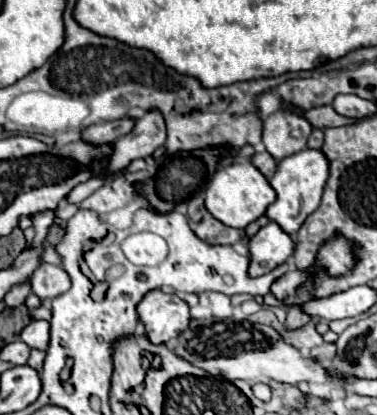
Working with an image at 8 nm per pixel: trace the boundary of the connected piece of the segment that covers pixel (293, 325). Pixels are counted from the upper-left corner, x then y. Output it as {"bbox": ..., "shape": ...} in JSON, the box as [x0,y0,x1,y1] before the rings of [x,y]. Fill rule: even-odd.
{"bbox":[283,309,309,331],"shape":[[[287,309],[287,319],[283,321],[285,331],[299,329],[299,327],[303,327],[307,323],[309,323],[309,317],[303,317],[303,313],[299,313],[299,309]]]}

